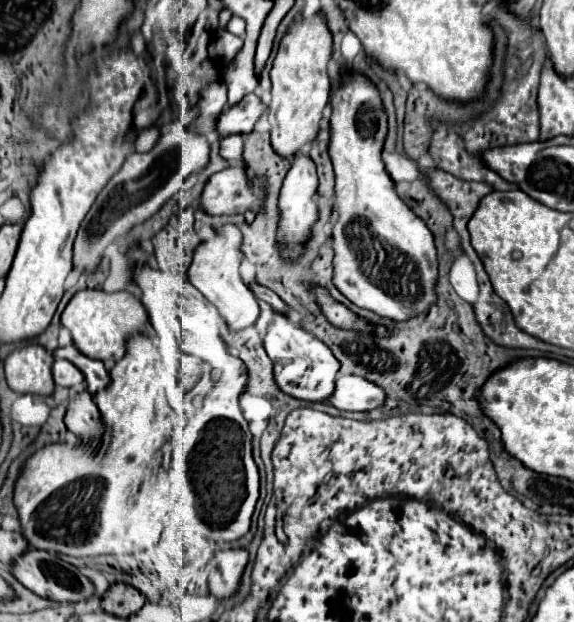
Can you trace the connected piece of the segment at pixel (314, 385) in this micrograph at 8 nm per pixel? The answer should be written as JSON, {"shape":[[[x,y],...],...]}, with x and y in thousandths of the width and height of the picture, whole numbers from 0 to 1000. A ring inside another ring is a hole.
{"shape":[[[477,500],[474,523],[463,529],[463,568],[477,580],[477,609],[484,622],[519,641],[568,645],[582,629],[582,609],[592,593],[578,564],[526,526],[516,526],[498,506]]]}

